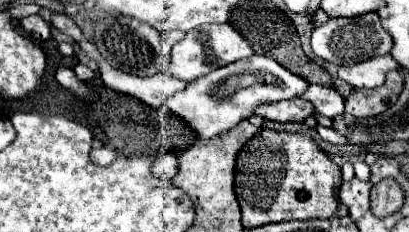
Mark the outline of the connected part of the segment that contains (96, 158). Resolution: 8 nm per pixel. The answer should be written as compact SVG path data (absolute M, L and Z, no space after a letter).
M102 147L102 149L96 149L90 153L90 159L96 163L96 165L110 165L114 159L116 159L116 151L114 149L108 149L108 147Z

